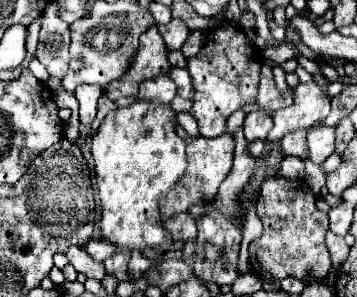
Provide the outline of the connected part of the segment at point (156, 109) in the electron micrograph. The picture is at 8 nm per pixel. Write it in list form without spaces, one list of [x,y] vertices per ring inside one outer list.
[[[137,99],[127,107],[117,107],[105,117],[103,125],[93,133],[93,149],[91,149],[95,159],[101,207],[103,207],[103,217],[101,217],[103,239],[115,243],[117,247],[127,247],[127,249],[135,249],[135,247],[171,249],[173,245],[171,235],[161,225],[159,199],[165,191],[169,191],[179,181],[179,177],[183,177],[187,169],[185,145],[187,145],[185,139],[177,135],[177,113],[171,105]]]

